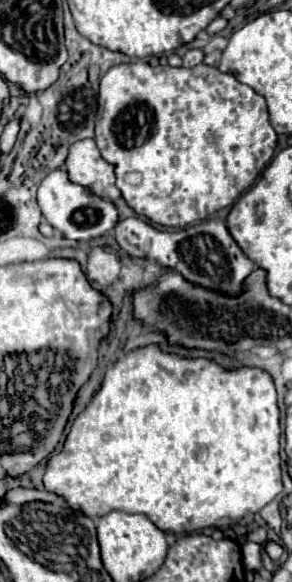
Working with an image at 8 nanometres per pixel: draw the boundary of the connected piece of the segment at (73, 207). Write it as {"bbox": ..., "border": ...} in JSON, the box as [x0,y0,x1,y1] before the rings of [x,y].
{"bbox":[38,169,118,241],"border":[[[56,169],[44,177],[38,187],[40,191],[40,209],[46,221],[58,229],[64,237],[74,241],[90,241],[102,237],[104,233],[112,231],[118,223],[118,209],[116,205],[100,199],[98,195],[90,193],[90,189],[76,185],[68,179],[66,169]]]}

